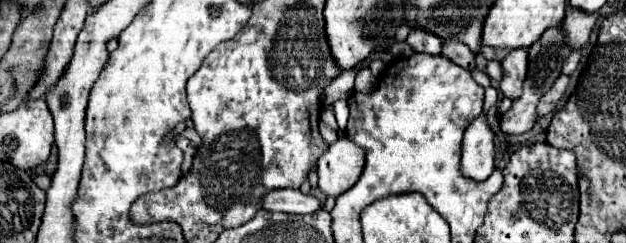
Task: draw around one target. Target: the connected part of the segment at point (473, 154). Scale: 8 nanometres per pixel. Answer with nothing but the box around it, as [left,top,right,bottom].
[461,115,495,181]

